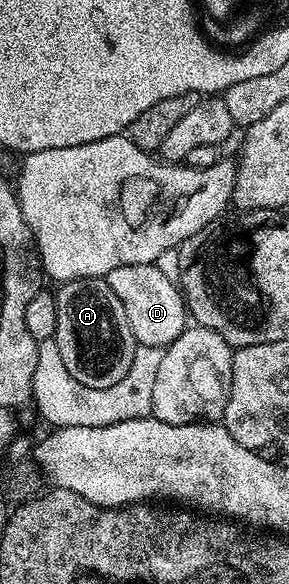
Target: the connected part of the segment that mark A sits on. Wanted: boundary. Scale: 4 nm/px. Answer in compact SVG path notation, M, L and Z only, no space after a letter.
M107 278L69 279L57 287L60 288L55 288L54 294L58 323L54 338L66 373L86 385L86 389L110 389L110 385L118 385L126 377L130 361L134 361L138 344Z

